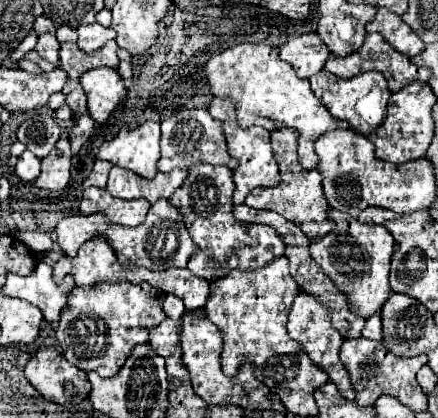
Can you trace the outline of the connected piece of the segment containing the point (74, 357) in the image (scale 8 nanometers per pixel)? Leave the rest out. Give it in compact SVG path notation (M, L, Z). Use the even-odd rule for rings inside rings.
M100 283L96 287L74 287L68 295L68 309L76 313L62 313L58 327L56 327L56 339L62 347L62 355L68 359L68 363L76 365L82 371L96 371L100 377L112 377L116 375L132 349L136 345L148 343L148 333L150 329L158 327L164 319L166 313L162 309L166 293L154 289L148 283Z

